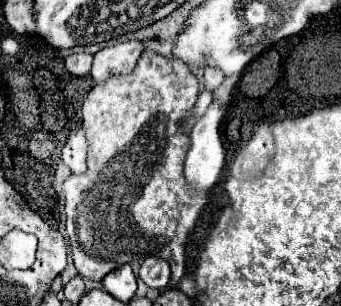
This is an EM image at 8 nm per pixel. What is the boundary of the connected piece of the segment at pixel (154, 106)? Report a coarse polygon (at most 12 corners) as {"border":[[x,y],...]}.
{"border":[[144,51],[82,105],[64,181],[76,271],[186,273],[198,77]]}

